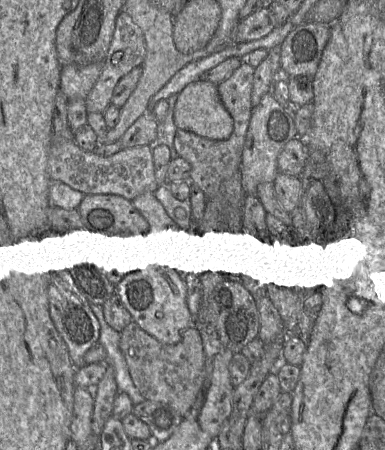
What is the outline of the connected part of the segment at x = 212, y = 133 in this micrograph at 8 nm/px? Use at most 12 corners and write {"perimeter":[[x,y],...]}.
{"perimeter":[[190,83],[178,94],[178,130],[228,140],[233,118],[217,85]]}

